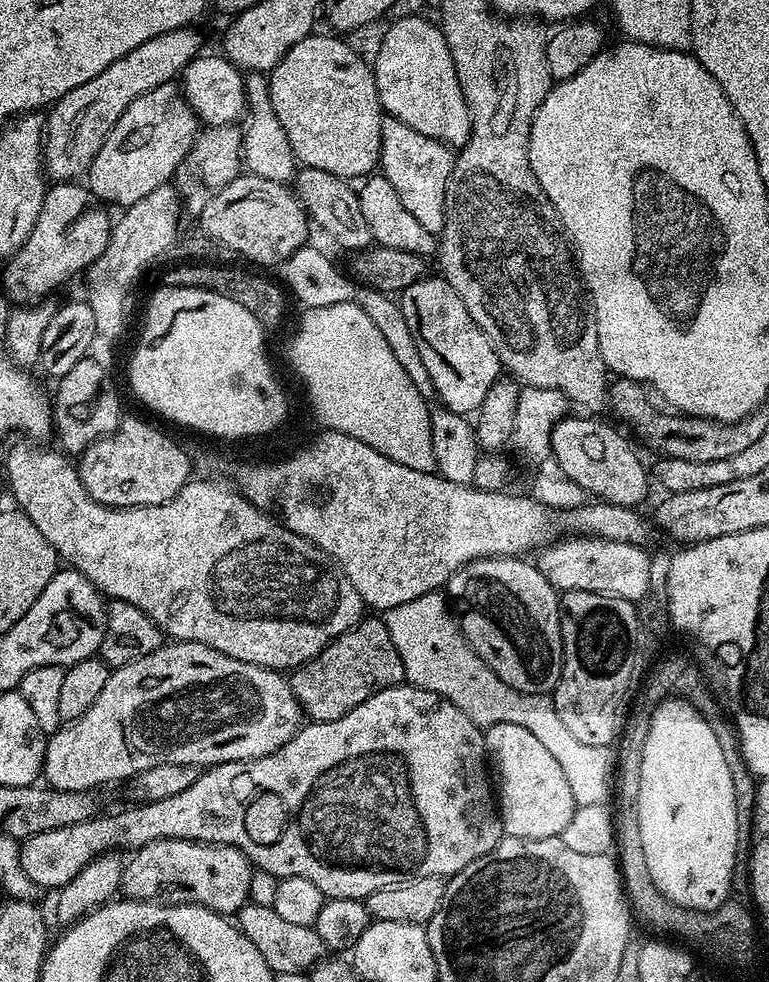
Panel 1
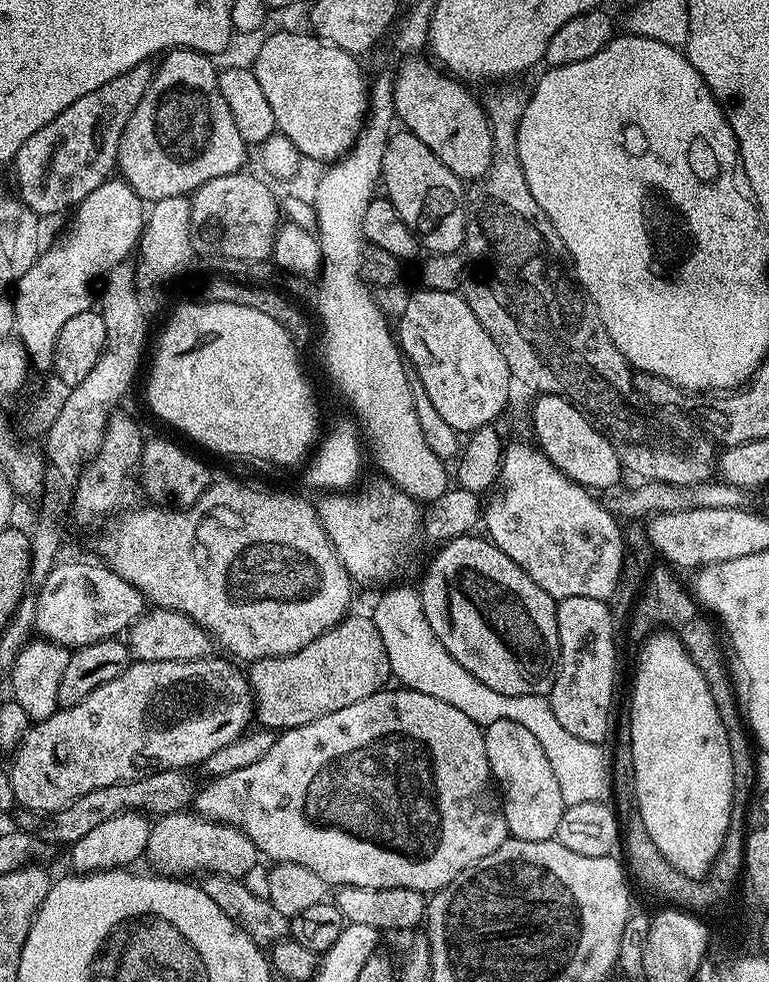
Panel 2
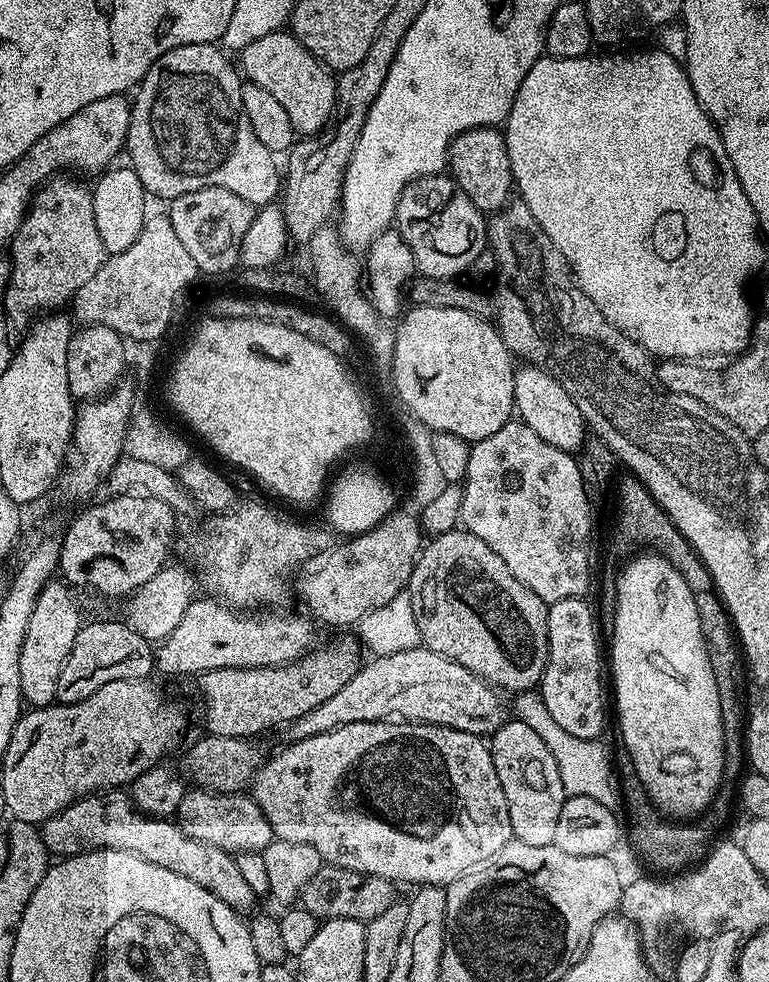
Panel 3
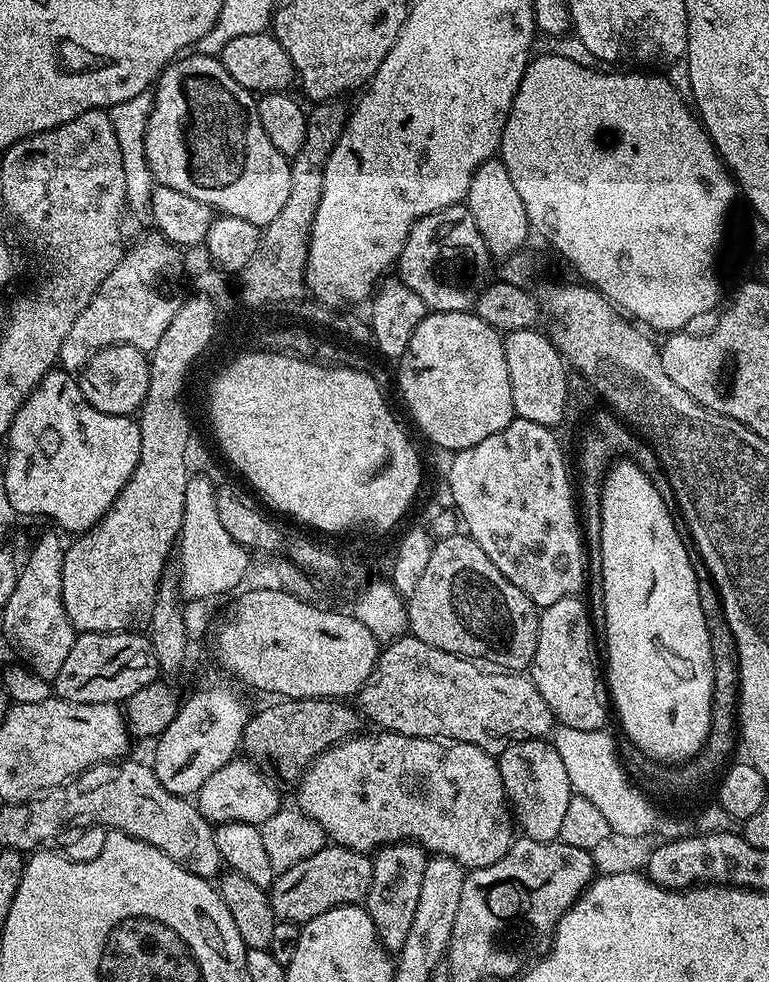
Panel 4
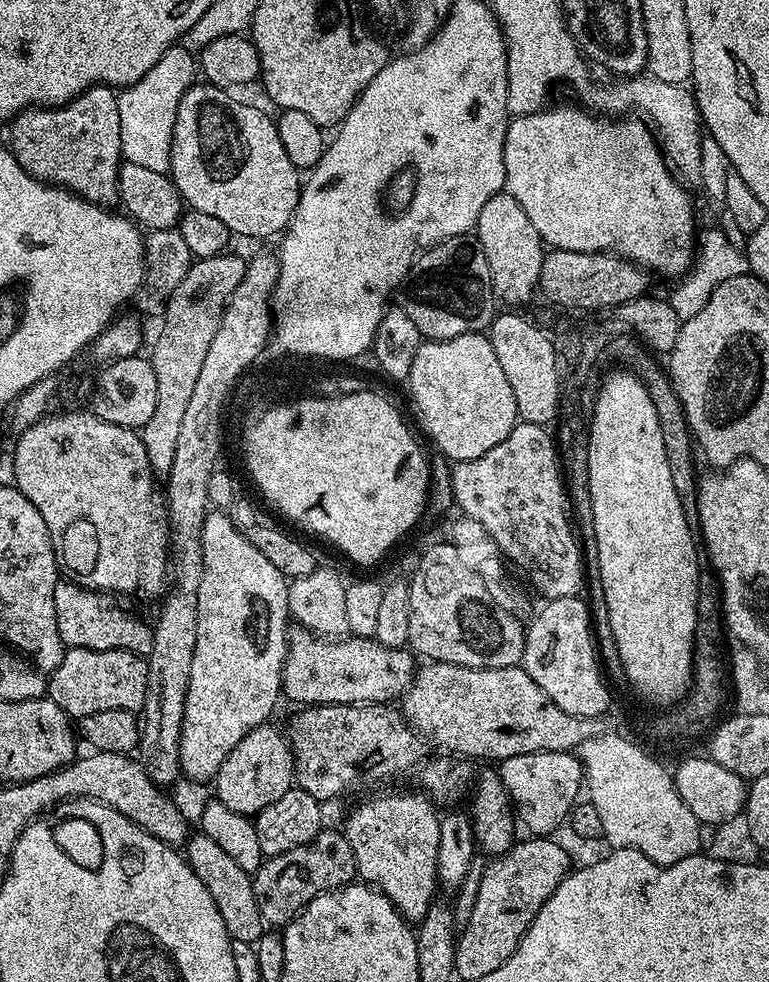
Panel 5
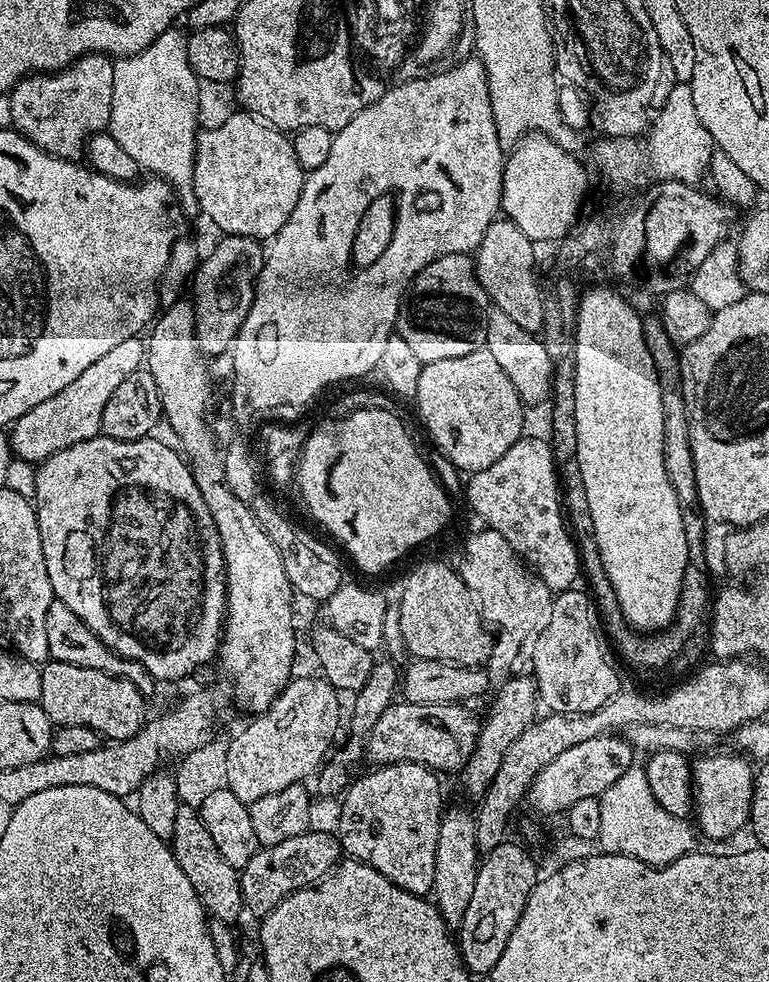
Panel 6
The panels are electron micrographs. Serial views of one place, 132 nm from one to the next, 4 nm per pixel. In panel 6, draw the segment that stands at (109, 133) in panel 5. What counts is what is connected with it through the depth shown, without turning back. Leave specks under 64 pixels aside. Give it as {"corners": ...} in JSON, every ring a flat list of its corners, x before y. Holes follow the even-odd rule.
{"corners":[[91,52,89,56,79,56,73,64,66,68,61,68,58,72,38,72,30,76,24,76,7,93,8,116,12,119,11,127,20,135,25,136,31,144,36,144,44,152,49,152,52,156,57,156,63,160,79,161,85,155,88,140,99,132,105,131,112,120,112,107,114,106,114,60,113,57,104,55,103,52]]}

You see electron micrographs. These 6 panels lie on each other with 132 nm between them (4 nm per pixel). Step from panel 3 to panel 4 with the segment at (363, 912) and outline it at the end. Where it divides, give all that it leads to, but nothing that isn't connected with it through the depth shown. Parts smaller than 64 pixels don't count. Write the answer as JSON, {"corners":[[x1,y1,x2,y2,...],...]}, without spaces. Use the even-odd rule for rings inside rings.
{"corners":[[329,842,322,850,318,850,318,854,310,854,310,858,298,862,298,866,290,866,290,870,279,873,272,881,268,897,277,921,288,920,303,926,318,918,318,914,326,914,326,910,347,904,363,905,370,894,373,878,371,855]]}

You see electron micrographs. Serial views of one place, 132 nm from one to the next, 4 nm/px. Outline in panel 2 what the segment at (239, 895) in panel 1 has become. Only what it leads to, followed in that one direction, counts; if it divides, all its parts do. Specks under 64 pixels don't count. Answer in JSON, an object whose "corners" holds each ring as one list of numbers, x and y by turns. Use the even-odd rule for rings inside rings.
{"corners":[[185,810,152,820,146,860,152,863,153,873,169,878,188,878,191,877,191,872,242,878,258,863,258,853,254,842,250,842,246,833,238,830,234,825,217,824,216,821,208,820,195,810]]}

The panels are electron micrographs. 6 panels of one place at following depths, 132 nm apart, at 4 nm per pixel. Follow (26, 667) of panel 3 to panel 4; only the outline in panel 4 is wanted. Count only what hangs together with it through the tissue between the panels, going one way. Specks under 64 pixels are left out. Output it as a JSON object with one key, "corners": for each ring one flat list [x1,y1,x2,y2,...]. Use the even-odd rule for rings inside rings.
{"corners":[[44,532,37,538,28,561,23,561,14,594,11,594,2,611,4,636,8,639,9,646,16,651,15,659,49,682,55,681,58,670,62,670,70,655,70,646,74,646,78,635,62,602,65,545,60,544,59,538,55,536,57,533,52,532]]}

